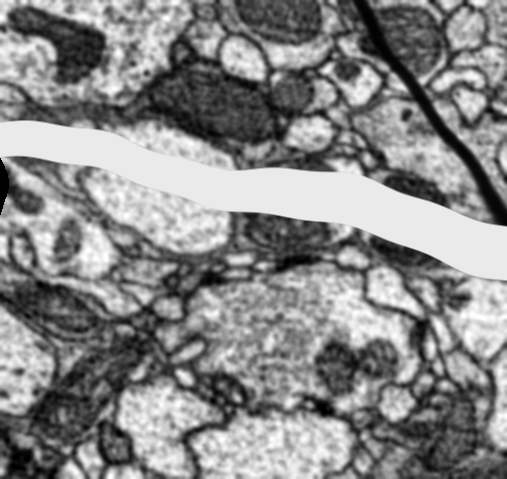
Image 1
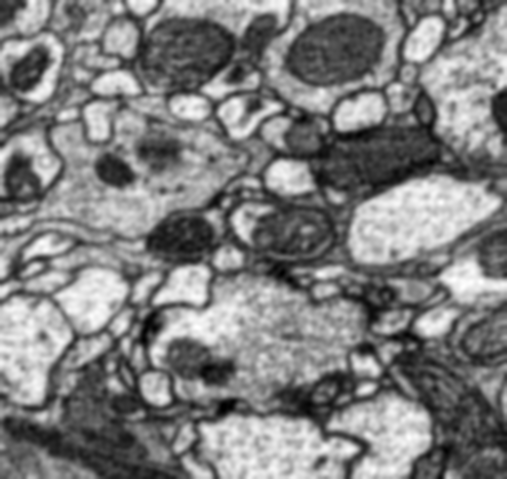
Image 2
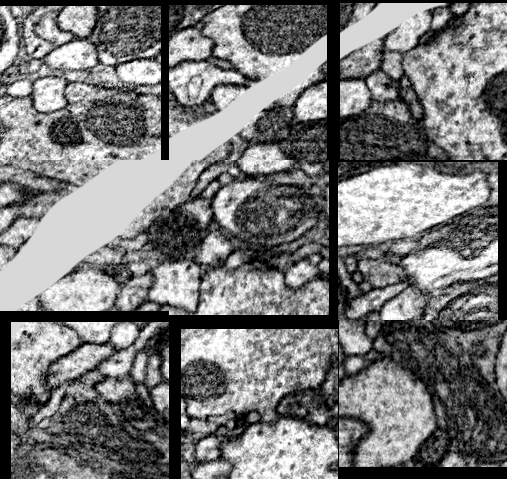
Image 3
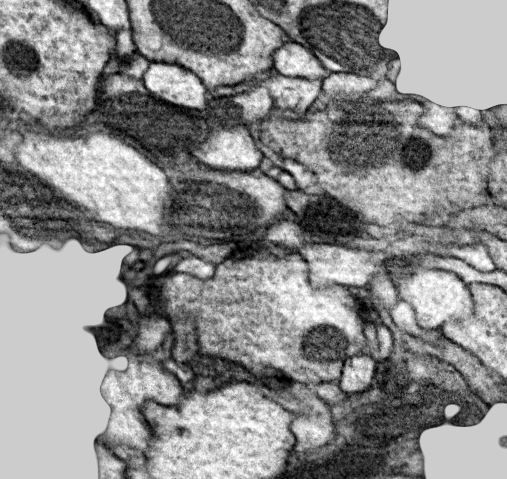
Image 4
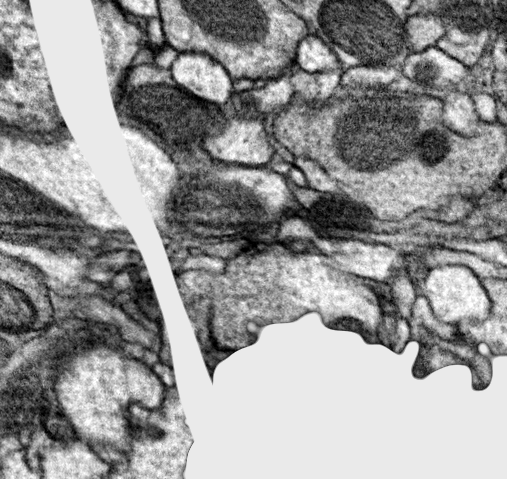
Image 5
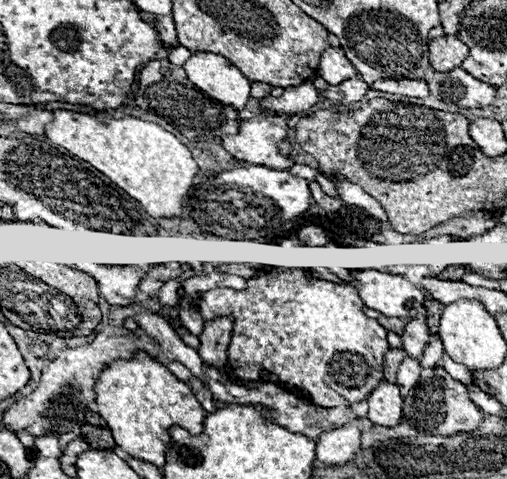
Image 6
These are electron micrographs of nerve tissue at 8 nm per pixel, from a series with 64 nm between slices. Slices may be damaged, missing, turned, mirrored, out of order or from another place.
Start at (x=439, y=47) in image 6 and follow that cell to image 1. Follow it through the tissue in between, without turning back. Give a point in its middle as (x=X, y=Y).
(x=466, y=28)

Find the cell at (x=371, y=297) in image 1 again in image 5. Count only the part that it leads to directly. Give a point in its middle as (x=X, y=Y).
(x=380, y=262)

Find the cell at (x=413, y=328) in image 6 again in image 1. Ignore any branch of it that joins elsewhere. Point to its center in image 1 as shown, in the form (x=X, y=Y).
(x=426, y=289)

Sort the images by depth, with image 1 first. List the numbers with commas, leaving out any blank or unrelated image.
1, 2, 3, 4, 5, 6

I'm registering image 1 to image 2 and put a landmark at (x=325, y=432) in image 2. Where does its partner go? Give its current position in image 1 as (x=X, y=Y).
(x=221, y=422)

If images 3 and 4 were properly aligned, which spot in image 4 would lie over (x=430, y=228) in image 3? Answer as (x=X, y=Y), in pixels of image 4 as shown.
(x=72, y=206)

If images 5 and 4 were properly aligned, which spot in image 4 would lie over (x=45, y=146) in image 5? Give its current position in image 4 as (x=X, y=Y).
(x=66, y=140)

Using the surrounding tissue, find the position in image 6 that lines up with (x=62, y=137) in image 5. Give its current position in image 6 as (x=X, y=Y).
(x=123, y=117)

